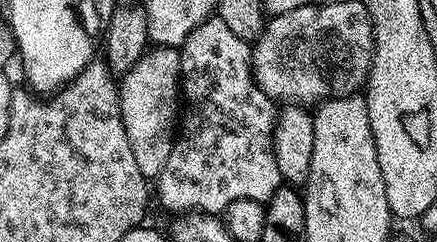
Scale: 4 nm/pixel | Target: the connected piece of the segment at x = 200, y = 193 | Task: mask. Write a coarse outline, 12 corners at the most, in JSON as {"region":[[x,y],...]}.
{"region":[[218,17],[179,53],[175,213],[266,204],[276,104]]}

